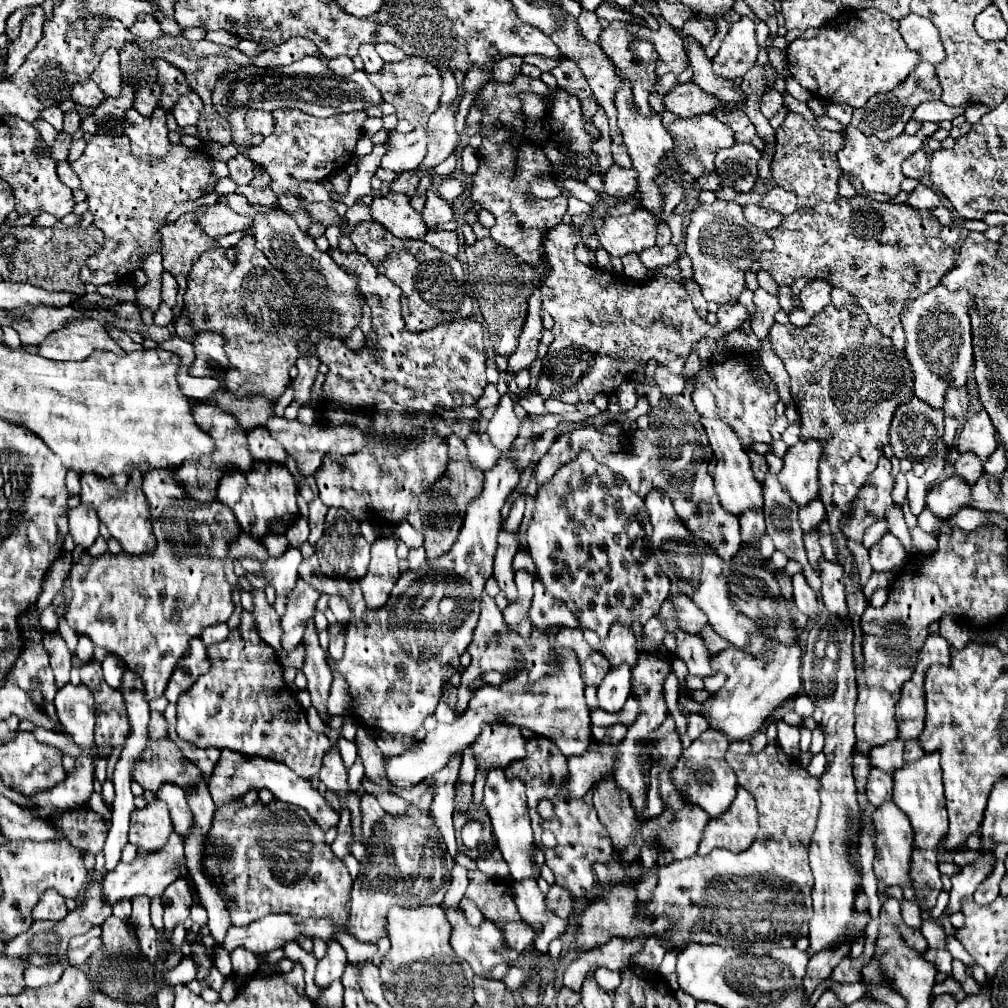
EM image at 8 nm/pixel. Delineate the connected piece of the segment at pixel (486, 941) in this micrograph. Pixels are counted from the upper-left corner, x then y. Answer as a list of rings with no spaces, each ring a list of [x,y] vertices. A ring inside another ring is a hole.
[[[461,905],[443,907],[443,909],[453,927],[451,945],[457,957],[467,961],[475,975],[487,977],[487,973],[497,963],[501,963],[499,949],[503,949],[503,933],[499,933],[499,927],[495,927],[489,919],[483,919],[479,927],[473,927],[467,921]]]

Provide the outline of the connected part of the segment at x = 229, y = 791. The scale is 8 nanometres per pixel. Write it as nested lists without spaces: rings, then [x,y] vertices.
[[[227,749],[221,751],[221,761],[215,765],[215,773],[209,781],[209,789],[211,789],[211,795],[215,797],[217,808],[227,801],[233,801],[233,799],[245,795],[251,789],[257,789],[257,791],[269,789],[279,801],[303,807],[309,813],[309,817],[321,827],[323,833],[327,833],[327,829],[331,829],[331,827],[337,827],[339,813],[325,803],[323,795],[307,779],[295,777],[295,773],[291,773],[291,769],[287,769],[287,765],[279,765],[275,761],[263,761],[259,757],[247,757],[247,759],[237,757],[237,763],[223,763],[225,757],[227,757]]]

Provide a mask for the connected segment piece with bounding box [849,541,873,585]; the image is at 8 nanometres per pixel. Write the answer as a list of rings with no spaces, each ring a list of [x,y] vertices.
[[[849,541],[849,549],[853,553],[853,559],[855,559],[855,567],[857,567],[861,585],[865,585],[867,579],[871,577],[871,573],[873,573],[871,565],[869,565],[869,551],[861,543],[853,543],[853,541]]]

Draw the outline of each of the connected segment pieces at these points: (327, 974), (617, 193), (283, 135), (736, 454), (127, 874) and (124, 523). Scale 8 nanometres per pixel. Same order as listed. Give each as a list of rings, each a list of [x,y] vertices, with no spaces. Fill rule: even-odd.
[[[331,939],[327,943],[327,955],[317,961],[317,975],[315,975],[317,987],[329,987],[331,981],[341,979],[345,965],[347,965],[347,955],[343,947],[335,939]]]
[[[611,165],[603,175],[603,189],[611,197],[627,199],[637,193],[637,173],[635,169],[623,169],[619,165]]]
[[[275,109],[275,131],[265,137],[257,147],[247,151],[249,159],[263,165],[271,173],[271,189],[279,195],[279,207],[293,215],[297,225],[307,231],[311,225],[305,213],[297,213],[297,185],[299,181],[321,181],[345,167],[353,157],[355,145],[361,135],[362,125],[368,117],[364,111],[353,111],[317,119],[299,109]]]
[[[695,385],[695,393],[693,393],[693,401],[695,401],[695,407],[701,415],[701,421],[703,421],[703,427],[707,431],[707,437],[709,437],[709,443],[711,443],[711,449],[715,453],[715,459],[717,459],[717,467],[715,467],[715,489],[717,489],[717,495],[719,495],[719,501],[721,501],[721,507],[739,517],[741,513],[749,511],[749,509],[761,509],[763,507],[763,487],[761,483],[755,479],[753,471],[751,471],[751,461],[747,457],[747,453],[743,451],[735,431],[719,421],[715,417],[715,397],[709,389],[703,389],[703,385]]]
[[[171,833],[167,845],[151,855],[145,855],[145,857],[135,857],[131,863],[119,863],[117,869],[113,873],[107,875],[107,881],[105,881],[105,895],[109,899],[109,903],[117,903],[121,899],[131,899],[131,897],[137,897],[137,895],[147,895],[147,897],[159,897],[175,879],[185,879],[189,889],[191,889],[191,895],[193,895],[193,901],[195,905],[201,905],[201,897],[197,895],[195,891],[195,885],[191,883],[191,877],[189,877],[189,871],[187,871],[187,865],[185,865],[185,855],[183,855],[183,837],[179,837],[177,833]]]
[[[139,469],[133,471],[125,491],[118,490],[111,479],[95,477],[95,475],[81,477],[81,503],[91,505],[99,513],[99,519],[101,523],[107,525],[111,537],[115,537],[121,543],[123,551],[131,555],[151,553],[157,545],[151,529],[151,519],[149,519],[149,503],[145,499],[141,483],[143,483],[143,473]]]

